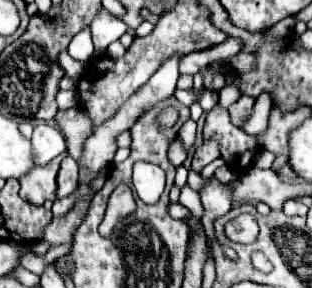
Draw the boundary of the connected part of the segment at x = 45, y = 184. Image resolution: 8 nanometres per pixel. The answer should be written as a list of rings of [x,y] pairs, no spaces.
[[[63,152],[61,156],[53,158],[49,164],[45,166],[35,166],[33,172],[29,172],[29,176],[23,176],[21,182],[21,190],[19,196],[35,206],[41,206],[47,200],[55,200],[55,190],[57,190],[57,170],[61,160],[67,156],[67,152]]]

